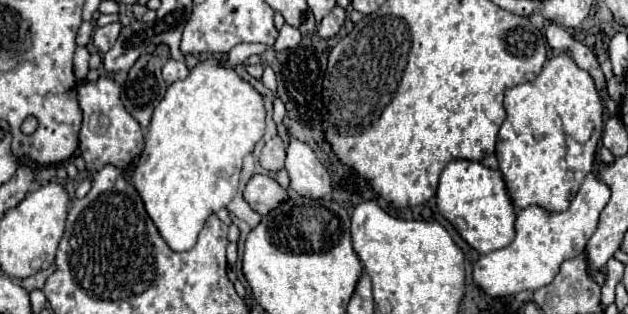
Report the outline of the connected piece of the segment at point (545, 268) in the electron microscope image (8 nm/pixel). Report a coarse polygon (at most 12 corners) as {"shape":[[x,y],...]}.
{"shape":[[594,169],[566,211],[520,209],[514,241],[482,255],[492,297],[536,291],[598,227],[610,187]]}

